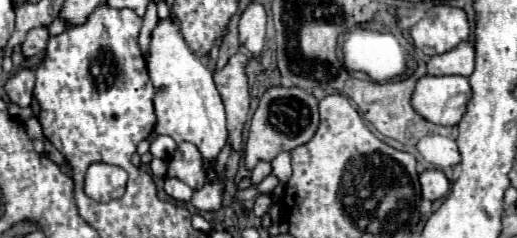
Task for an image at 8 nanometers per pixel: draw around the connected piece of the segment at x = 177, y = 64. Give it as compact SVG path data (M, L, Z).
M167 18L161 20L151 34L151 56L147 60L149 78L155 86L155 114L157 134L167 134L175 142L191 142L199 148L203 166L207 172L207 180L217 178L217 156L227 142L227 124L225 124L225 108L221 96L215 88L213 74L203 66L203 62L191 52L187 42L183 40L179 28Z

